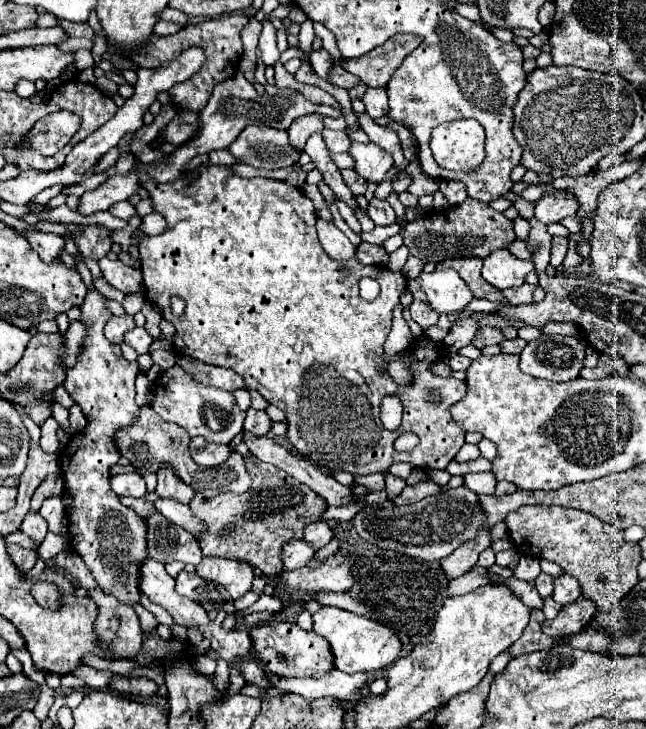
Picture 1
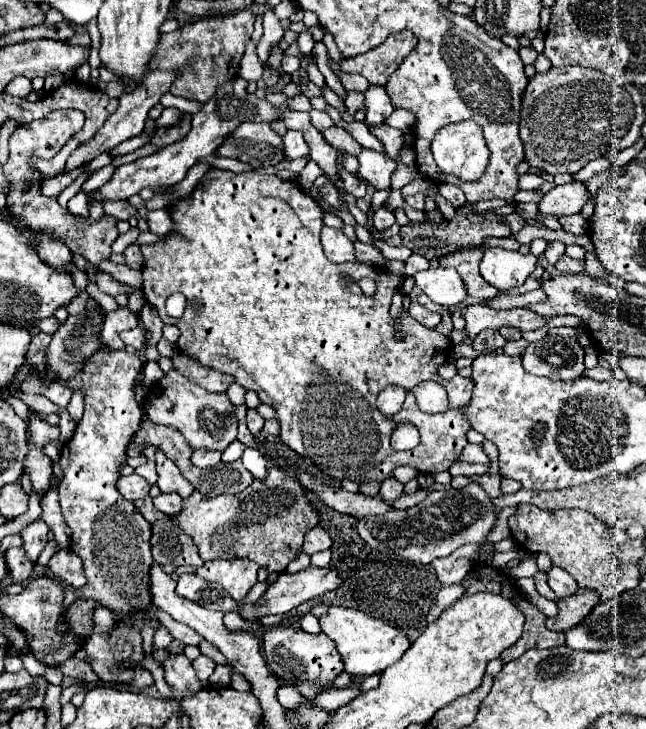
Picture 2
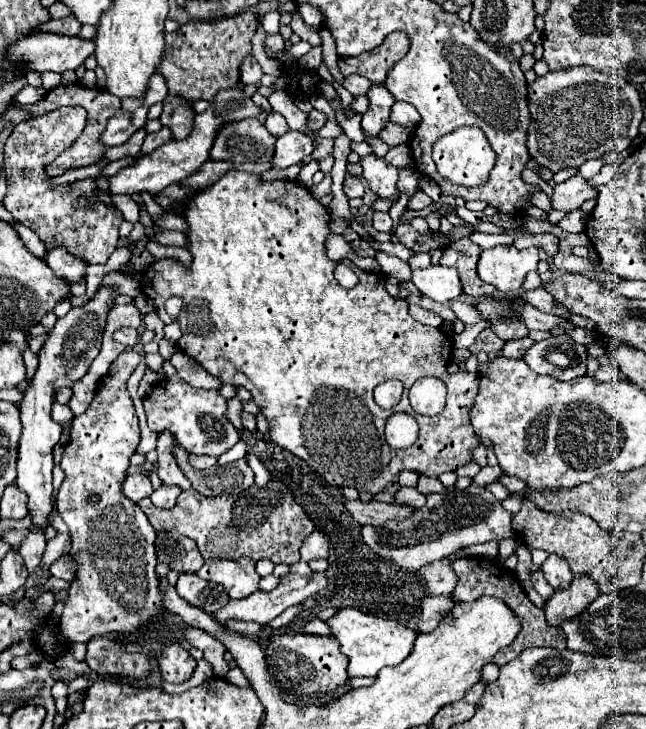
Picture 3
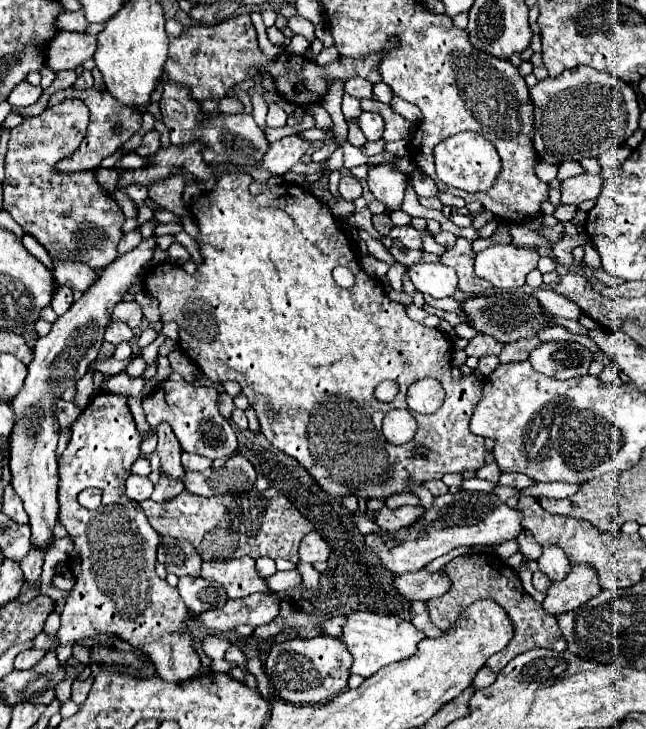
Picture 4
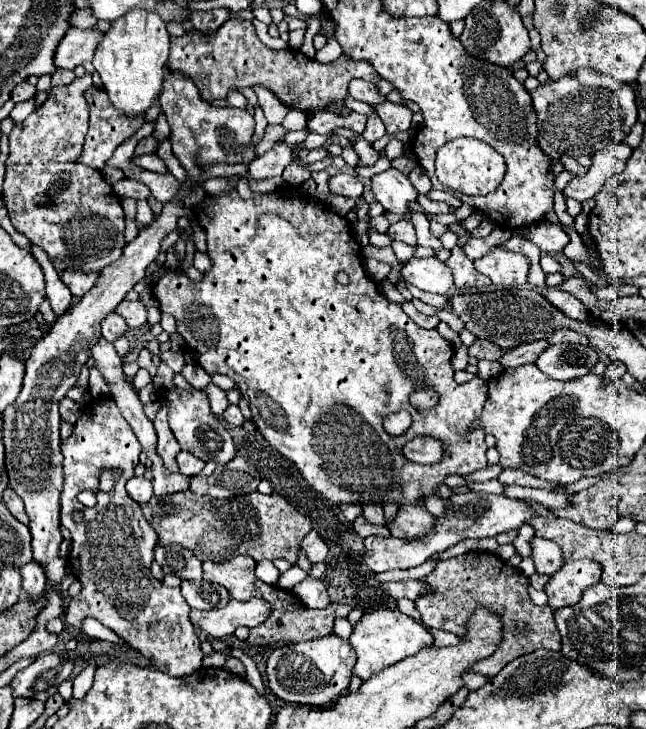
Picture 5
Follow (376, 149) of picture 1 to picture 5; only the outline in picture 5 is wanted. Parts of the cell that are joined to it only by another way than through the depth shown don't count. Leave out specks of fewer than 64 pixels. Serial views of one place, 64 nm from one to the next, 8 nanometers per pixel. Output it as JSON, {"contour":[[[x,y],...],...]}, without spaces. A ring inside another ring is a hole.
{"contour":[[[396,168],[376,174],[372,178],[372,192],[386,212],[394,212],[398,216],[408,216],[410,204],[418,198],[418,190],[412,186],[410,178]]]}

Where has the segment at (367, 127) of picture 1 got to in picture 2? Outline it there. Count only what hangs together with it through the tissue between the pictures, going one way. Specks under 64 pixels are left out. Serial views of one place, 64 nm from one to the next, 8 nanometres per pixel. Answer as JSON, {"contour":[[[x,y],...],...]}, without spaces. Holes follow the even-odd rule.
{"contour":[[[382,124],[380,128],[370,128],[370,130],[372,130],[372,134],[376,134],[378,140],[384,144],[388,156],[396,160],[400,148],[402,148],[402,144],[404,144],[404,136],[406,136],[406,134],[404,134],[402,130],[398,130],[398,128],[388,126],[388,124]],[[398,164],[398,170],[392,174],[392,188],[394,188],[394,190],[400,190],[400,188],[404,188],[406,184],[414,182],[418,176],[420,176],[418,170],[410,170],[410,168],[406,168],[404,164]]]}

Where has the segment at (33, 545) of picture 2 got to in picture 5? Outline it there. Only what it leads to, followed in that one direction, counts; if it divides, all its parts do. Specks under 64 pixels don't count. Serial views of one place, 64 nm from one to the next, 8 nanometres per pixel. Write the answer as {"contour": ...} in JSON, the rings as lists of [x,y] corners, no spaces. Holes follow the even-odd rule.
{"contour":[[[30,562],[24,568],[20,568],[20,574],[22,574],[22,590],[26,592],[28,600],[32,602],[40,600],[46,586],[44,572],[40,572],[40,566],[36,562]]]}

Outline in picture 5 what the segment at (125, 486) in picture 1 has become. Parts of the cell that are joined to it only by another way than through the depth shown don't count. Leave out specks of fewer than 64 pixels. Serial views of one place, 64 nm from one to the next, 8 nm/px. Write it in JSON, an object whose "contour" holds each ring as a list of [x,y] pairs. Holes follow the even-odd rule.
{"contour":[[[134,476],[128,480],[126,484],[126,490],[130,494],[132,500],[136,500],[138,504],[144,504],[152,498],[152,482],[144,476]]]}

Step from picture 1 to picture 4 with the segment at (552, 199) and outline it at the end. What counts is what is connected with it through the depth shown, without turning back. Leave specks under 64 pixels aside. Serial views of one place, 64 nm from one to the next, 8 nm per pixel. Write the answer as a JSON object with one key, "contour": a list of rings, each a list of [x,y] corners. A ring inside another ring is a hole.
{"contour":[[[602,172],[598,174],[580,174],[562,182],[562,204],[582,204],[586,200],[596,200],[602,188]]]}

